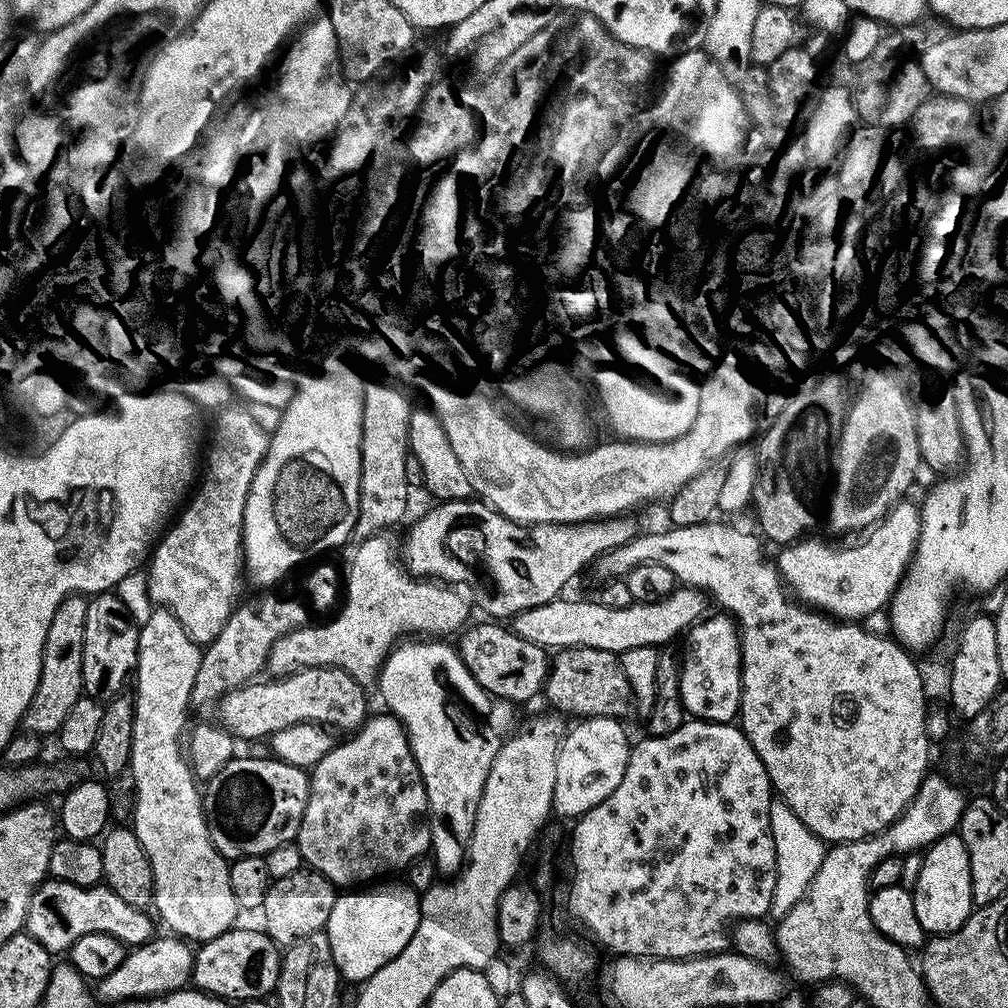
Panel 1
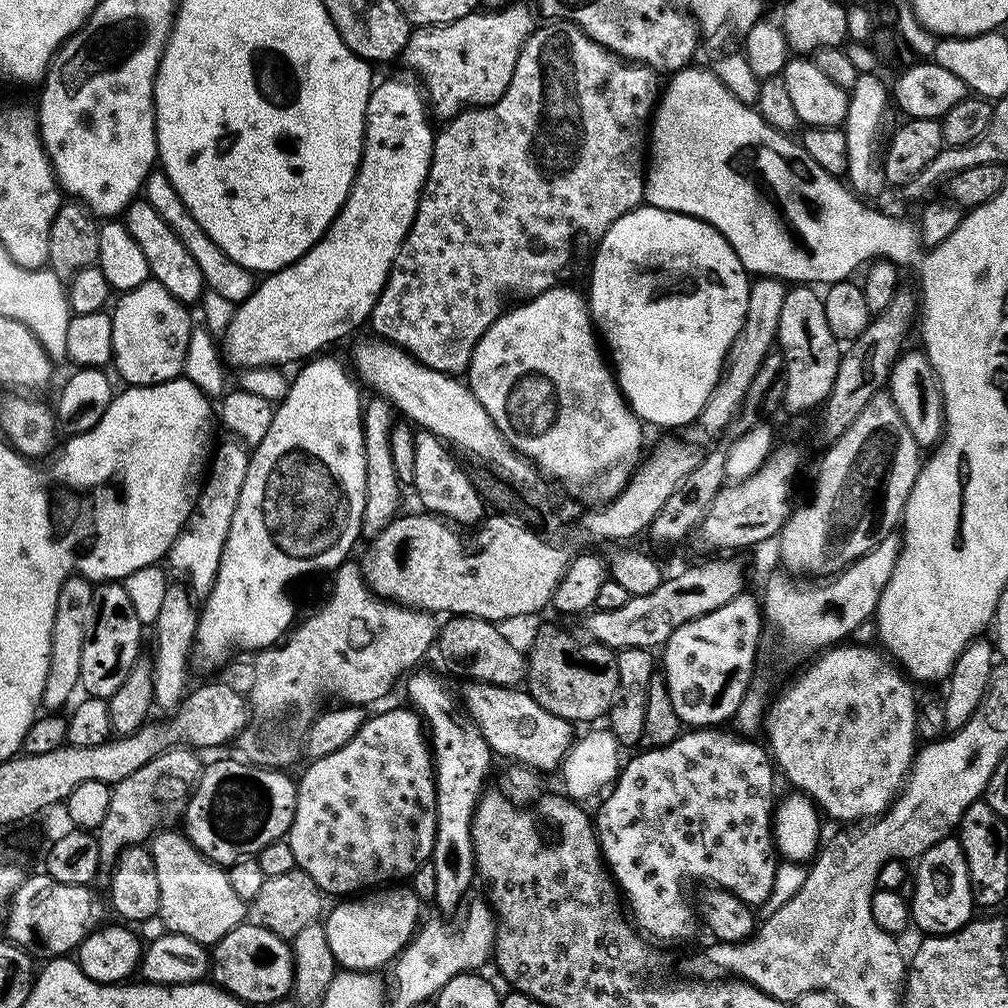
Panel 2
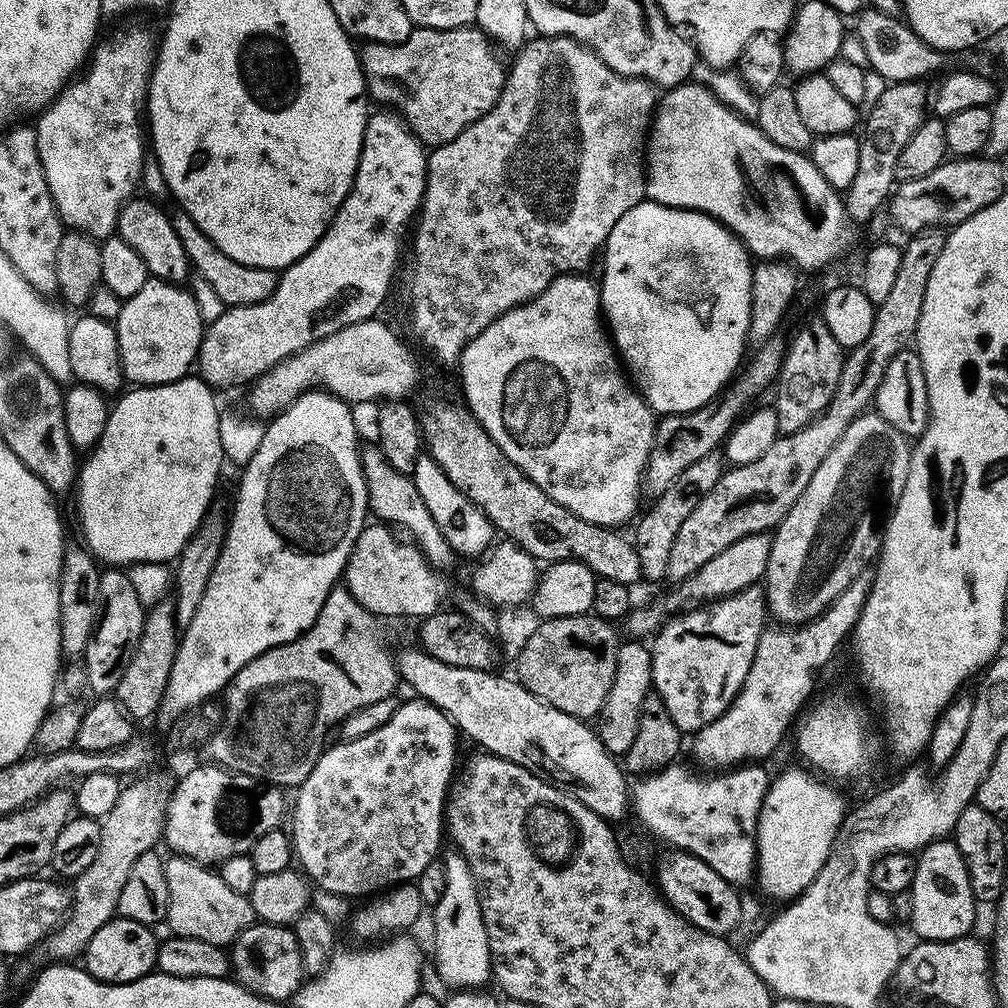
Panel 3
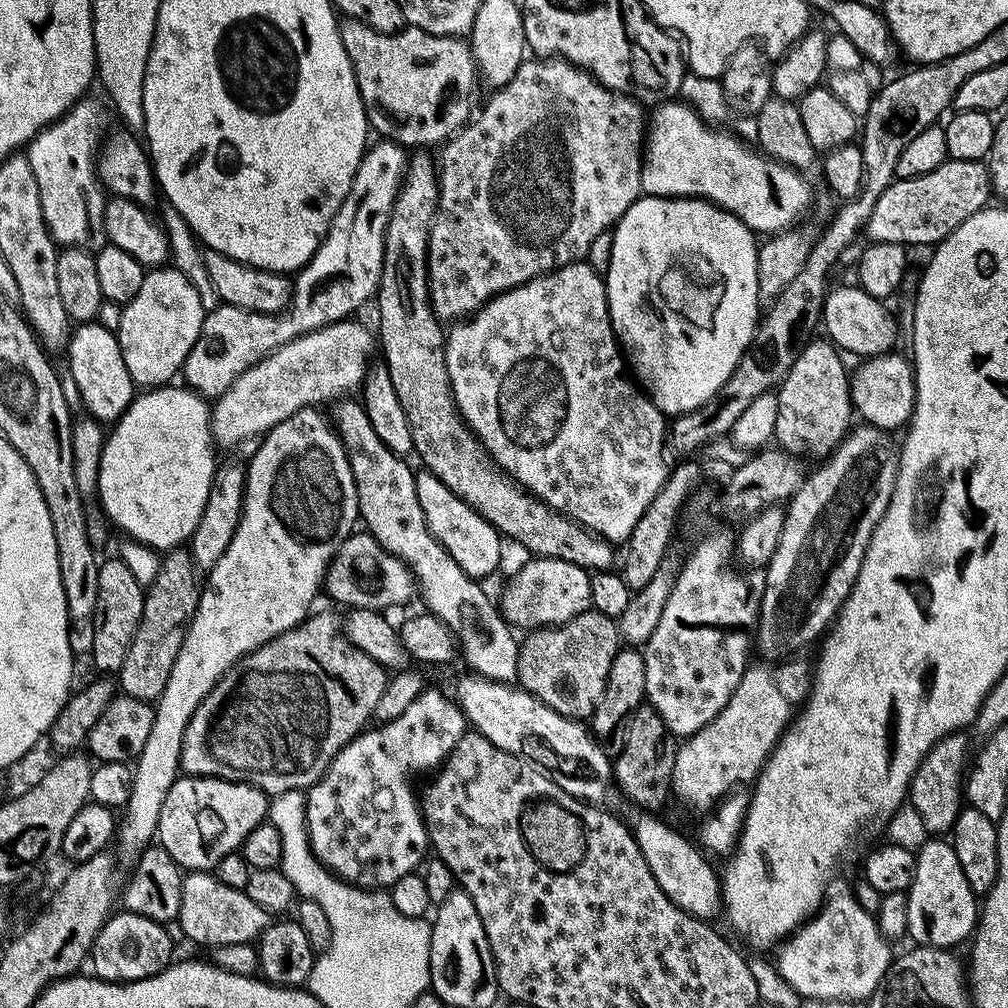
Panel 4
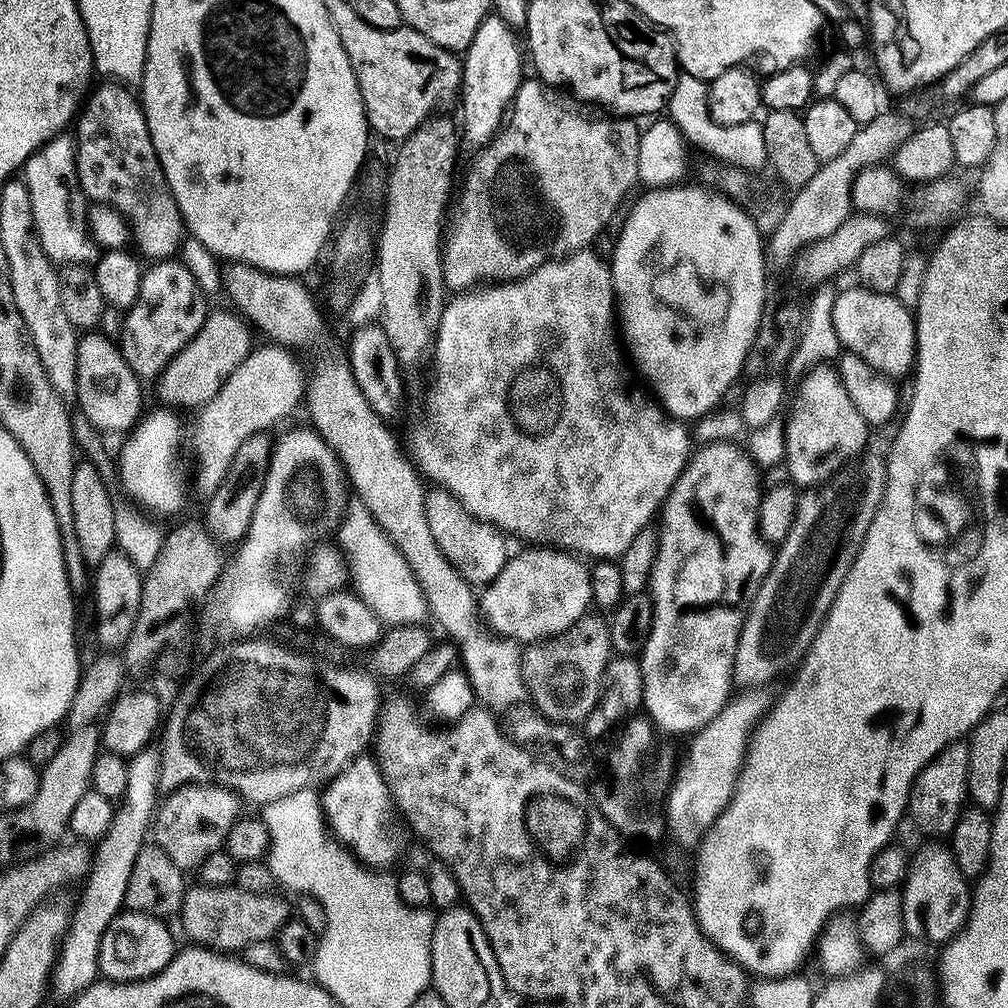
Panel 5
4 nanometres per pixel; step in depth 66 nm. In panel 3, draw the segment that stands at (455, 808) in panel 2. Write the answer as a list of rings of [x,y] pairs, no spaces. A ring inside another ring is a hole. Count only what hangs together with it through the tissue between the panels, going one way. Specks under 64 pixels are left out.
[[[458,850],[451,851],[452,852],[445,851],[442,856],[442,863],[446,872],[446,888],[442,890],[442,898],[438,898],[438,902],[434,906],[434,912],[436,912],[436,972],[440,975],[442,983],[449,984],[449,989],[480,990],[485,987],[484,983],[489,983],[489,981],[492,980],[492,955],[490,954],[490,946],[488,945],[486,926],[482,922],[482,906],[478,902],[478,890],[474,886],[474,878],[470,874],[470,866],[466,862],[466,858]]]

